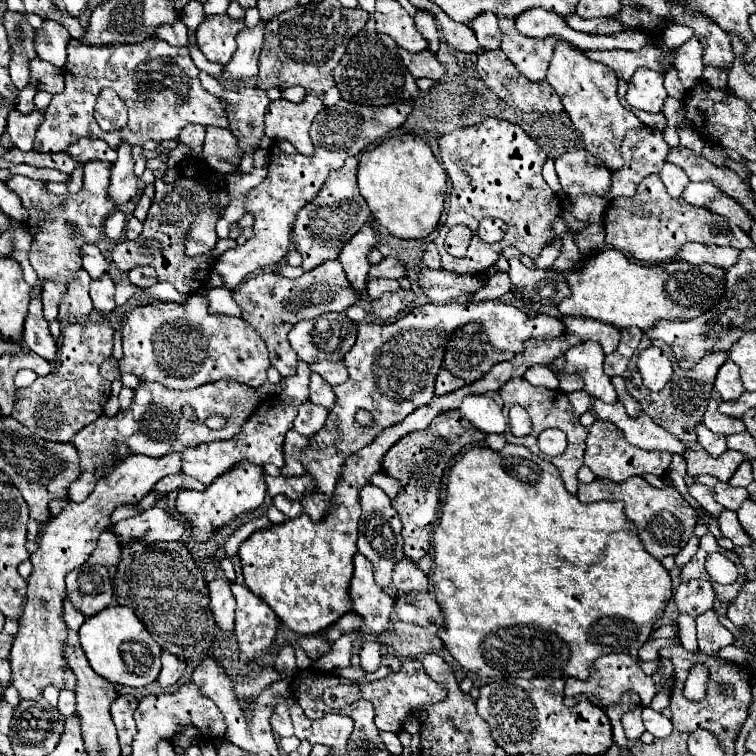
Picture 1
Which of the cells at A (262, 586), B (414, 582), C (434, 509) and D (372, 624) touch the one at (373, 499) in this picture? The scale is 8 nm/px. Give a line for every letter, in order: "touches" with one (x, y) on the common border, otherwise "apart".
A: touches (359, 516)
B: touches (393, 570)
C: touches (401, 526)
D: touches (372, 570)

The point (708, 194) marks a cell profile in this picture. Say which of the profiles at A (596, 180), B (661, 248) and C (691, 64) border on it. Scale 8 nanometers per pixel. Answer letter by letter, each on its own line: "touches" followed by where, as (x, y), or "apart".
A: apart
B: touches (692, 203)
C: apart

